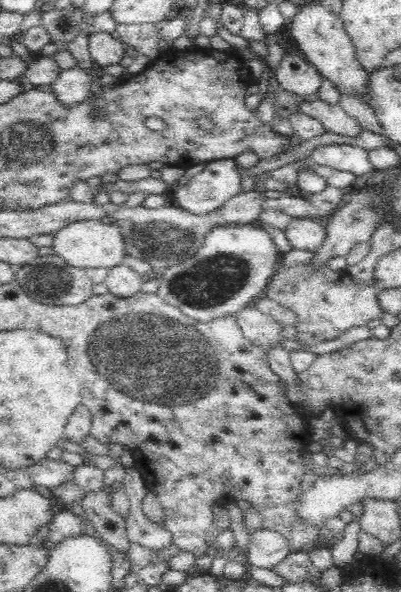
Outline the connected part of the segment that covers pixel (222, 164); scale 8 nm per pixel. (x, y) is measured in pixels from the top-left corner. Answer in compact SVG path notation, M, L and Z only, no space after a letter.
M235 159L208 162L206 168L184 186L175 186L176 205L194 215L218 211L234 195L242 193L242 178Z

